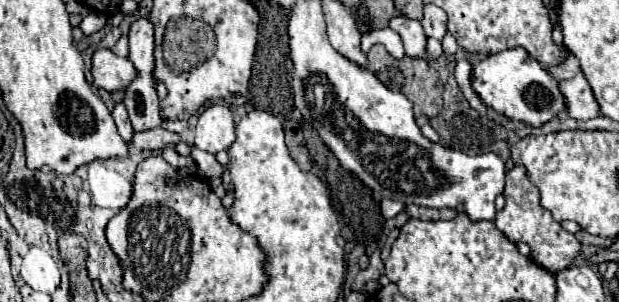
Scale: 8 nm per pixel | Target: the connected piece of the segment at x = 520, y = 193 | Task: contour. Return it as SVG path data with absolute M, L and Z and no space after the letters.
M515 166L507 172L507 184L503 190L505 196L505 208L497 212L495 226L511 240L511 242L525 242L531 248L531 258L541 264L545 270L551 274L557 274L565 268L571 268L575 264L575 258L583 254L583 244L581 240L563 230L559 222L551 218L551 212L543 212L541 208L541 198L537 186L529 180L525 166Z

